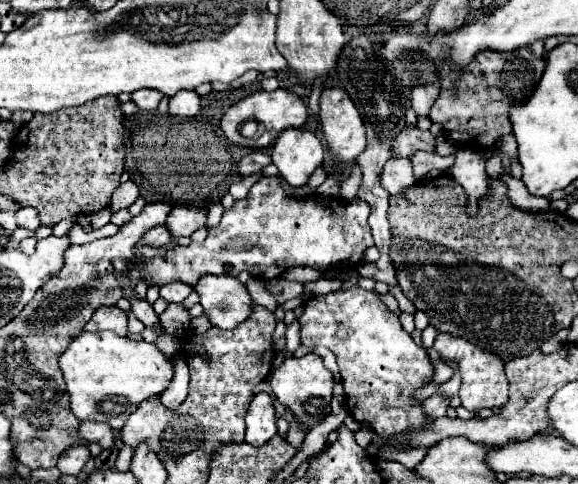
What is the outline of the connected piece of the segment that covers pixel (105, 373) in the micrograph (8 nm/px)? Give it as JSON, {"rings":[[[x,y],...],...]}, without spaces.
{"rings":[[[113,332],[79,334],[65,354],[61,354],[59,366],[65,376],[71,412],[79,420],[107,422],[111,428],[123,428],[137,404],[151,396],[159,396],[173,378],[173,364],[155,344],[145,340],[135,342]]]}

